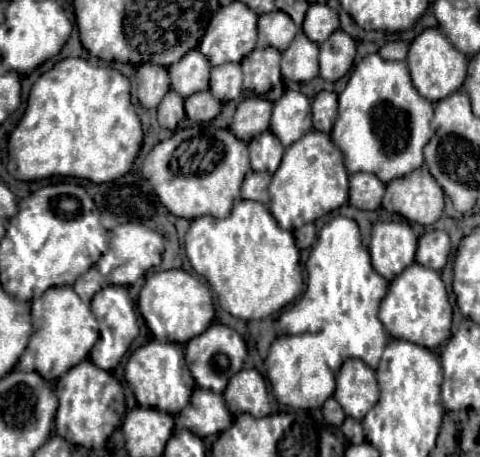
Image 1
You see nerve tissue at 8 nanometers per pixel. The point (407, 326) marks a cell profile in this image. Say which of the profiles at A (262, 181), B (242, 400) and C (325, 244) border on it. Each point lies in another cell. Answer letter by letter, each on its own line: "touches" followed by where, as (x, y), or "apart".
A: apart
B: apart
C: touches (378, 311)

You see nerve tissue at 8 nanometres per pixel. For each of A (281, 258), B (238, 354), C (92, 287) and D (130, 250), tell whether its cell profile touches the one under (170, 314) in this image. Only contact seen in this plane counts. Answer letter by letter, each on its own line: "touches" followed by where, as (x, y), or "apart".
A: touches (206, 283)
B: touches (202, 332)
C: apart
D: touches (146, 274)

